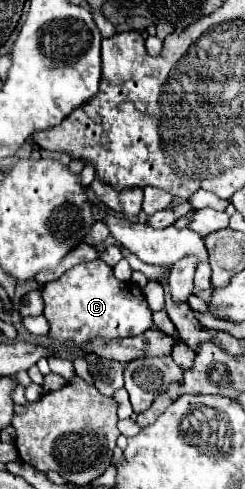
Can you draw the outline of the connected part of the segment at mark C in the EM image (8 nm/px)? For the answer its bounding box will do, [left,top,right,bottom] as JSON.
[42,259,154,357]

